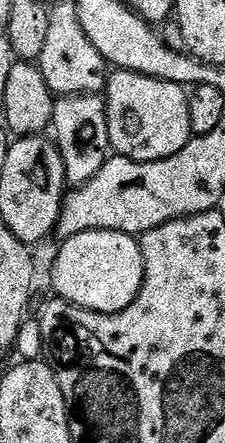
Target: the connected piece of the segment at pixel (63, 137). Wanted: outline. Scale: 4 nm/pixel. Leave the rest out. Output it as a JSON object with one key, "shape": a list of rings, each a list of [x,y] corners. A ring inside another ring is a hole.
{"shape":[[[92,94],[59,97],[53,103],[51,127],[63,158],[65,183],[72,188],[84,186],[105,165],[111,151],[104,98]]]}

